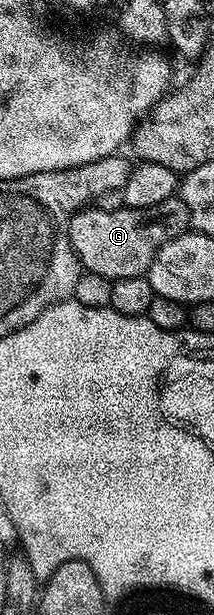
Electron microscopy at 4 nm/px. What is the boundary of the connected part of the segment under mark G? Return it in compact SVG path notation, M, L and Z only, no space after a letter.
M180 196L169 198L160 204L149 206L143 210L131 210L129 208L121 208L122 210L110 209L114 208L77 210L70 218L68 236L78 257L78 263L81 264L85 273L104 276L111 280L141 278L149 271L152 260L156 260L160 248L164 248L164 244L168 244L168 240L179 238L181 234L187 233L191 229L188 204L184 204L184 200Z

